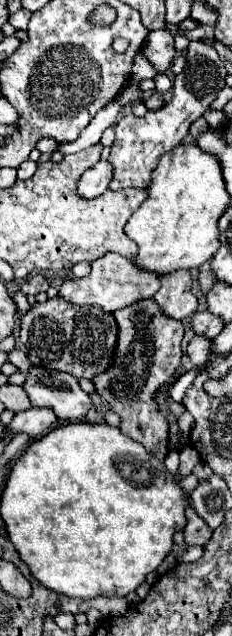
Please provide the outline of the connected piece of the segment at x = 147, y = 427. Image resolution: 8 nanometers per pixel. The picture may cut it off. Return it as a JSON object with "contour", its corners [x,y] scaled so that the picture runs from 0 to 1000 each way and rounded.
{"contour":[[[664,470],[586,473],[552,483],[526,483],[491,489],[491,498],[517,517],[491,571],[483,580],[405,596],[405,605],[474,634],[483,646],[517,653],[517,678],[612,697],[681,722],[707,722],[724,715],[724,662],[681,649],[681,640],[664,637],[664,618],[750,593],[776,574],[776,536],[793,527],[793,511],[784,505],[707,495]]]}

